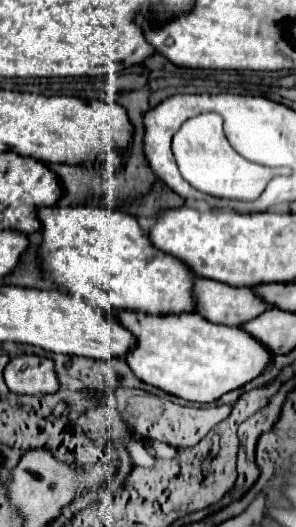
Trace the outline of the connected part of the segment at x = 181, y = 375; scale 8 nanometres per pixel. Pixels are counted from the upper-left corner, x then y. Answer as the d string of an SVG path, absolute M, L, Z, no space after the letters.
M119 312L117 318L137 336L135 348L125 356L135 376L189 402L207 404L219 400L223 394L263 374L273 358L273 354L243 328L217 326L199 314L145 316Z

